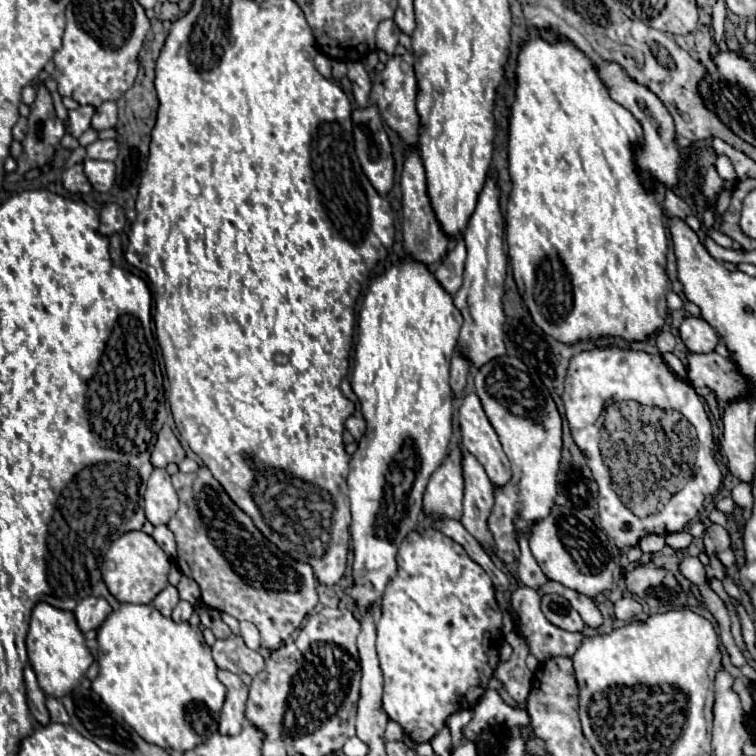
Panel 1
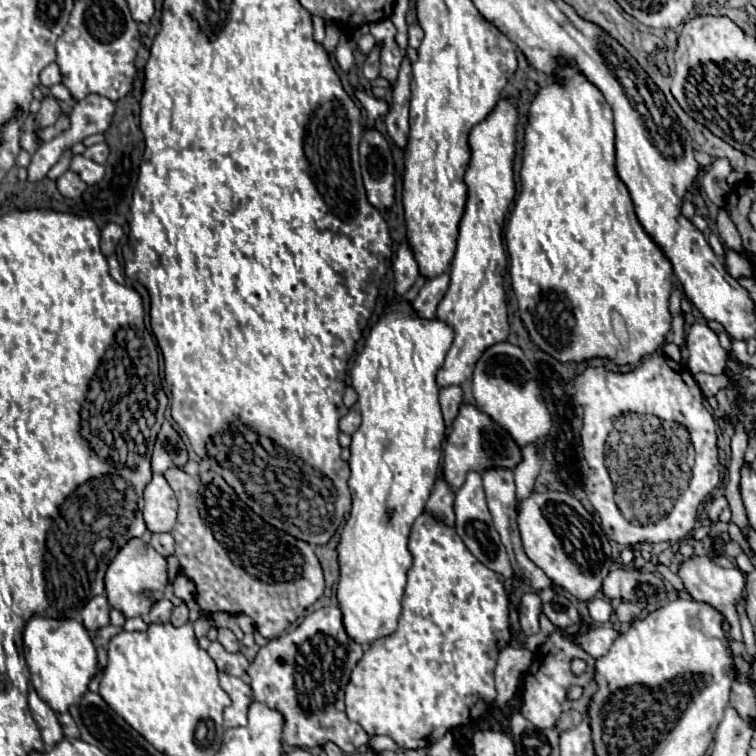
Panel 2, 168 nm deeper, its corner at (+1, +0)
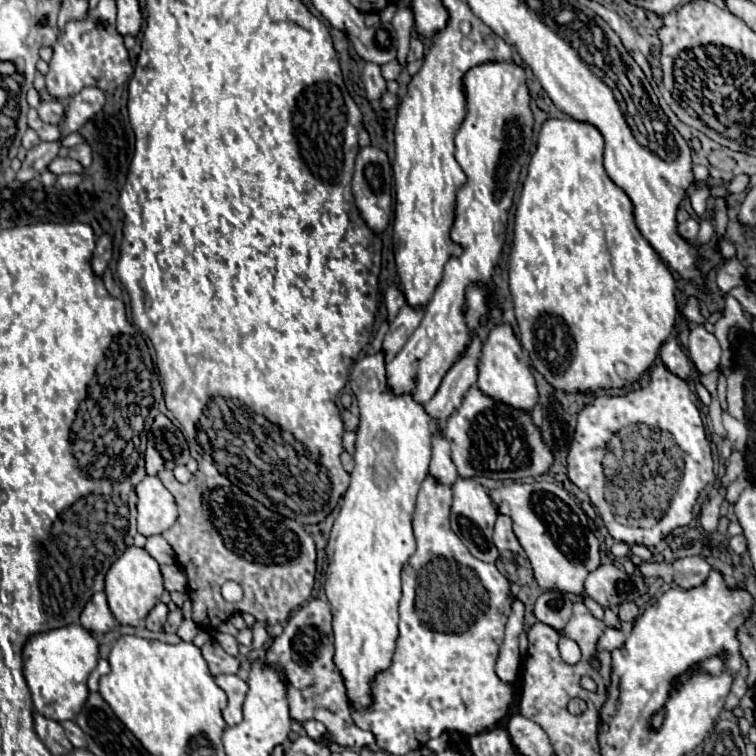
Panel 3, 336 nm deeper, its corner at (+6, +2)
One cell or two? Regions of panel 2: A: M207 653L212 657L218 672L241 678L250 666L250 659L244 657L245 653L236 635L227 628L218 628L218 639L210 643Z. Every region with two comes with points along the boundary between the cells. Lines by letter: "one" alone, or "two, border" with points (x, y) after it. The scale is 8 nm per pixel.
A: two, border (216, 640), (229, 652), (242, 651)

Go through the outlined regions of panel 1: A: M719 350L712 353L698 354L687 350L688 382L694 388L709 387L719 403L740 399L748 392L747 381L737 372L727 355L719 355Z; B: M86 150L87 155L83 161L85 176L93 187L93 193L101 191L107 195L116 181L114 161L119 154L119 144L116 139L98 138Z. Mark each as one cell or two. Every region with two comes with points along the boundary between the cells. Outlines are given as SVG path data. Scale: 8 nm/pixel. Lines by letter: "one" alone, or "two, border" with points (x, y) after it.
A: one
B: two, border (86, 158), (100, 159), (113, 162)

